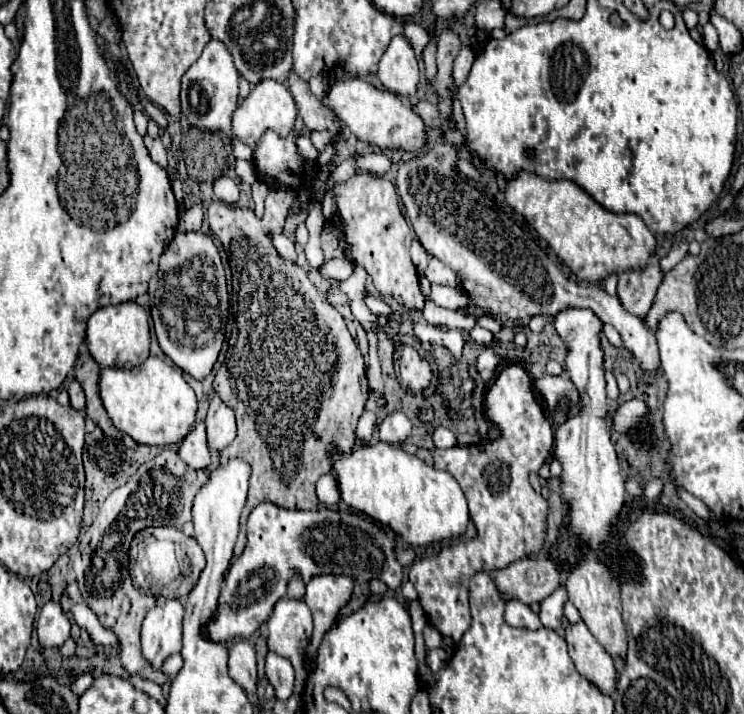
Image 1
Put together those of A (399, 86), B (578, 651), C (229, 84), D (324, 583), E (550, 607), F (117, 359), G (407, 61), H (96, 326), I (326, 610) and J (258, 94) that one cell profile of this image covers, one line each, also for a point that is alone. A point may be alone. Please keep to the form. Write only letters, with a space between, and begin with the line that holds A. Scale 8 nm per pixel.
A G
B
C
D I
E
F H
J

